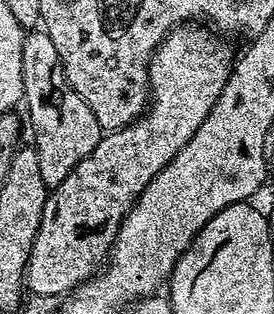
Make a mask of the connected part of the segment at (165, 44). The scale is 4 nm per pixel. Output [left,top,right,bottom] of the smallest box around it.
[25,22,235,297]

